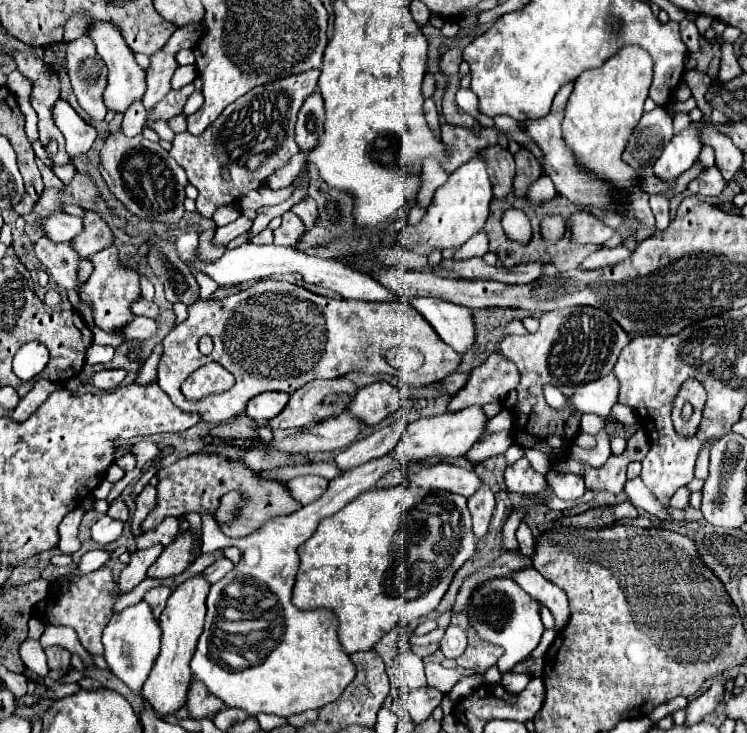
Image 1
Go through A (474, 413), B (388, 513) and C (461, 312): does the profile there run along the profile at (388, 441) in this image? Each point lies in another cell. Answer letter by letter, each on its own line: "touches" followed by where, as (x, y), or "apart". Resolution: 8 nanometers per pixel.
A: touches (400, 438)
B: apart
C: apart

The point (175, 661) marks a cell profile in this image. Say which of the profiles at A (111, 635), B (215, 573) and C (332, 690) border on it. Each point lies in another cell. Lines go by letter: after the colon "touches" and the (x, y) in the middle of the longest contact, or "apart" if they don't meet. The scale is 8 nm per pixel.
A: touches (156, 656)
B: touches (204, 579)
C: touches (201, 633)

